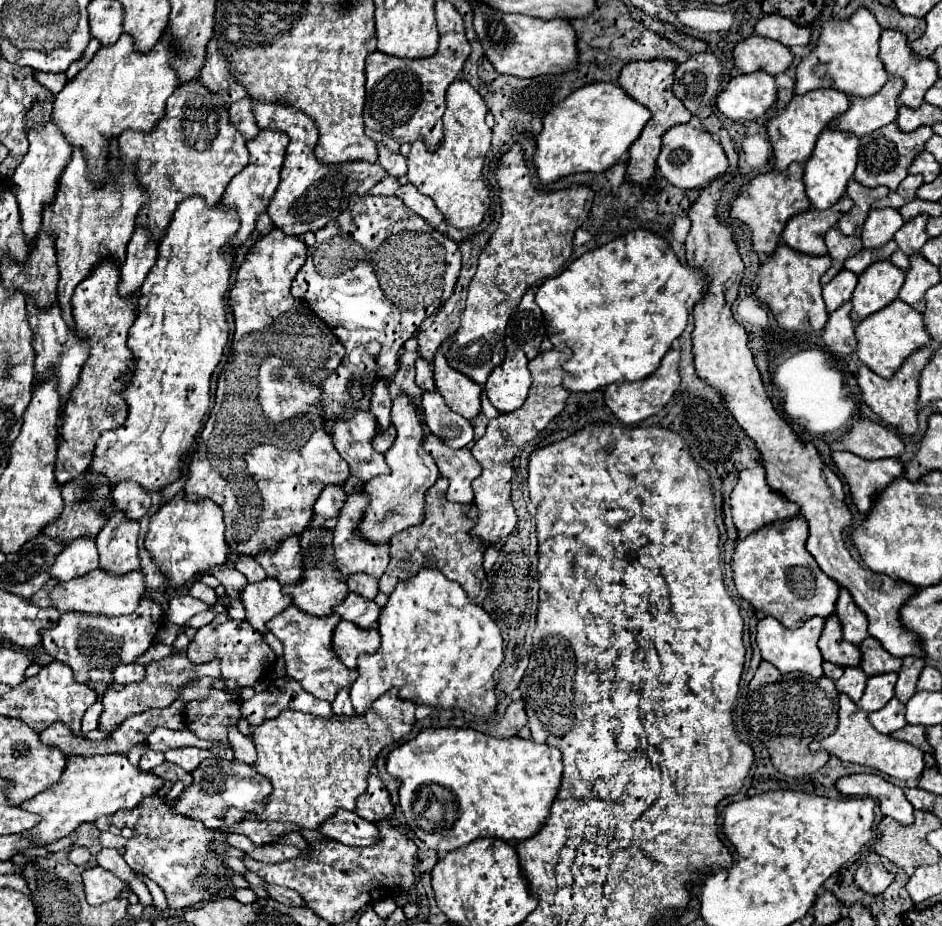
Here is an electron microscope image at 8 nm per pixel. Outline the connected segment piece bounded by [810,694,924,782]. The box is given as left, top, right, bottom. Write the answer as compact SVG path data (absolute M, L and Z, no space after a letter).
M840 694L840 712L838 712L838 728L832 736L820 740L820 742L812 742L810 750L826 750L830 756L836 756L840 760L846 762L854 762L854 764L864 764L870 768L876 768L892 778L900 778L906 782L916 782L922 772L924 772L924 752L912 744L894 740L892 736L884 736L880 734L876 728L872 728L872 724L868 722L868 716L864 710L860 710L856 706L856 702L852 702L846 694Z

